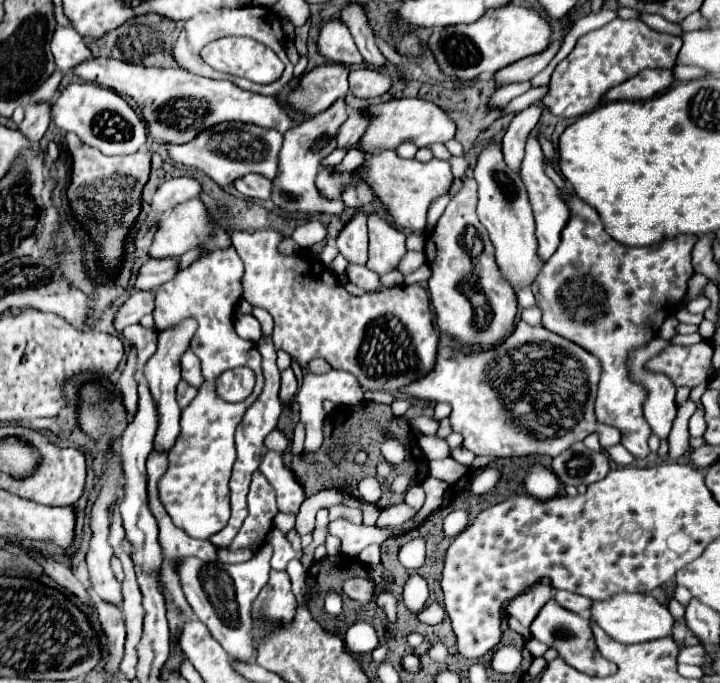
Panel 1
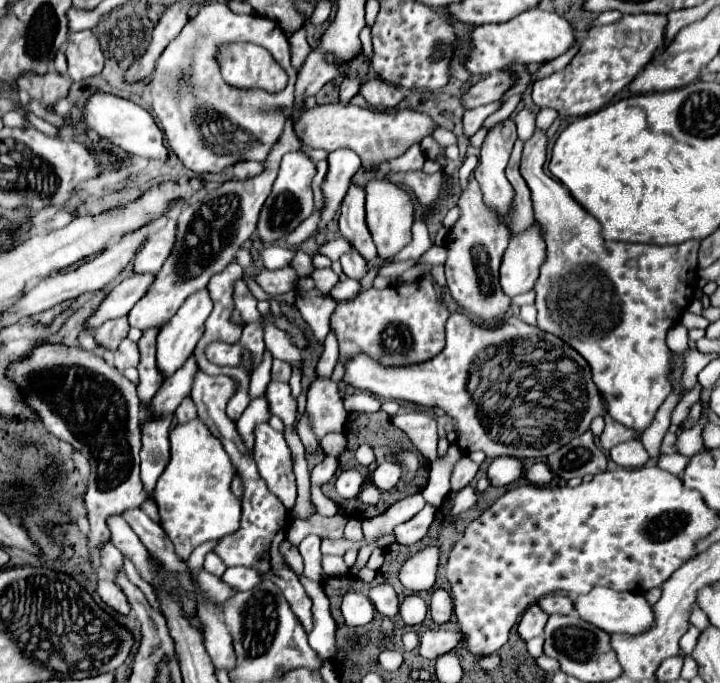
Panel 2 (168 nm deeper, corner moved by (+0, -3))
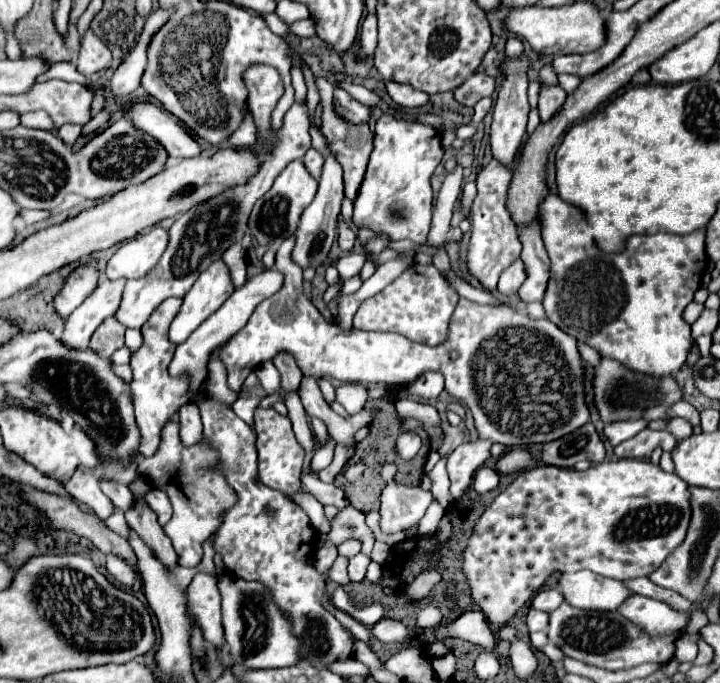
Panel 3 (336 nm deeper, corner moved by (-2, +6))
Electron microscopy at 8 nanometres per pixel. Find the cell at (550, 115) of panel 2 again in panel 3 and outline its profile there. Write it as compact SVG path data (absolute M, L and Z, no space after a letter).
M552 62L544 64L544 68L540 70L539 74L540 83L556 85L558 83L558 74L552 70Z

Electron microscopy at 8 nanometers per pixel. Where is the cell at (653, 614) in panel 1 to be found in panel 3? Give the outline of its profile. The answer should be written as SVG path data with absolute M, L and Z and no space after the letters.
M590 570L562 574L558 588L568 604L582 610L618 610L632 594L620 580L612 580Z

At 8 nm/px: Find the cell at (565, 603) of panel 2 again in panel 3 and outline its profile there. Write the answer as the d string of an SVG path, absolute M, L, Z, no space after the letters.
M550 588L550 590L540 590L536 596L534 596L534 600L532 600L532 608L536 608L536 610L542 610L542 612L554 612L560 604L562 604L562 594L558 592L558 590L554 590L554 588Z

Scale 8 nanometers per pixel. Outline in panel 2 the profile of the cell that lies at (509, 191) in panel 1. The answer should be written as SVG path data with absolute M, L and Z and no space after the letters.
M506 119L498 125L494 125L486 137L486 141L482 143L482 149L480 149L480 163L478 167L474 169L474 179L480 183L480 189L482 189L482 195L484 195L484 203L490 211L496 213L498 221L504 223L506 229L510 229L510 223L508 223L508 215L512 213L512 199L514 199L514 189L510 185L510 181L506 179L504 175L504 169L506 169L506 163L508 163L508 157L510 157L510 151L512 151L512 145L516 141L516 123Z

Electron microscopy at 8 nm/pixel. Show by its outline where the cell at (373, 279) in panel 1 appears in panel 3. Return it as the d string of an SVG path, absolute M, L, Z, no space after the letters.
M340 214L340 218L338 218L338 242L340 242L340 248L342 248L344 252L350 252L352 246L354 246L354 242L356 242L356 234L354 234L354 230L348 226L348 222L342 218L342 214Z

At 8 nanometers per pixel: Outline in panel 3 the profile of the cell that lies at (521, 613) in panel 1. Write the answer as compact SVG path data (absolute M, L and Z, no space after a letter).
M530 610L526 622L528 622L530 632L546 630L546 628L548 628L548 614L546 614L546 612L540 612L540 610Z

